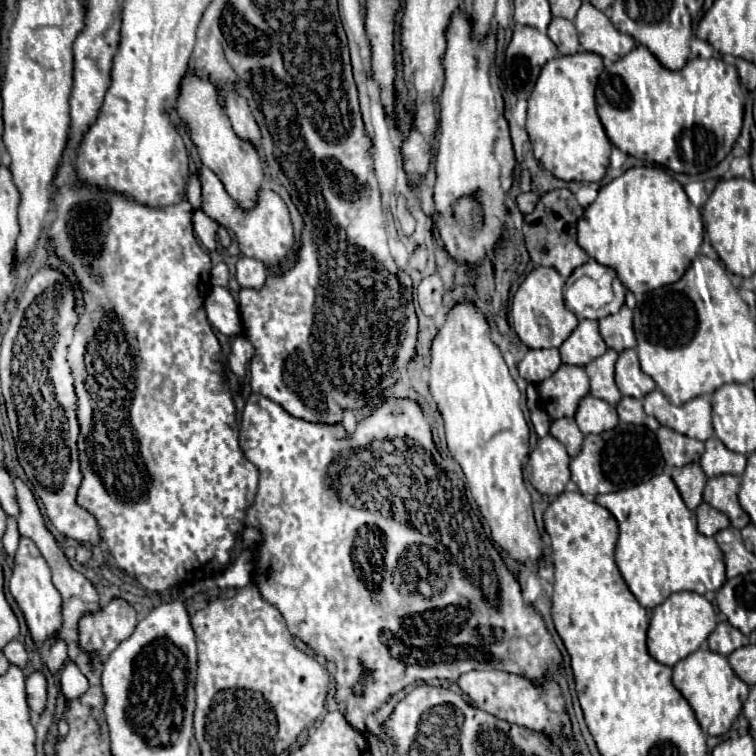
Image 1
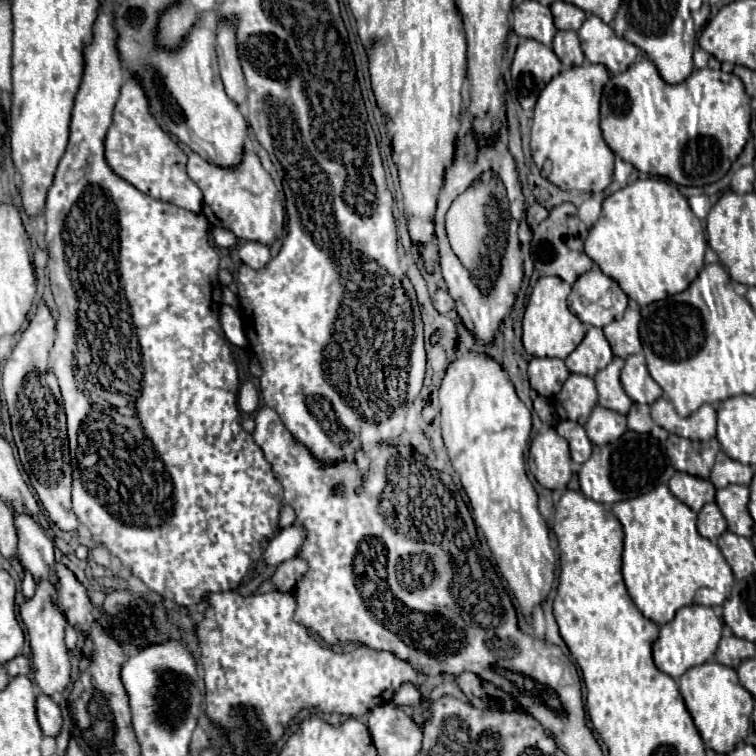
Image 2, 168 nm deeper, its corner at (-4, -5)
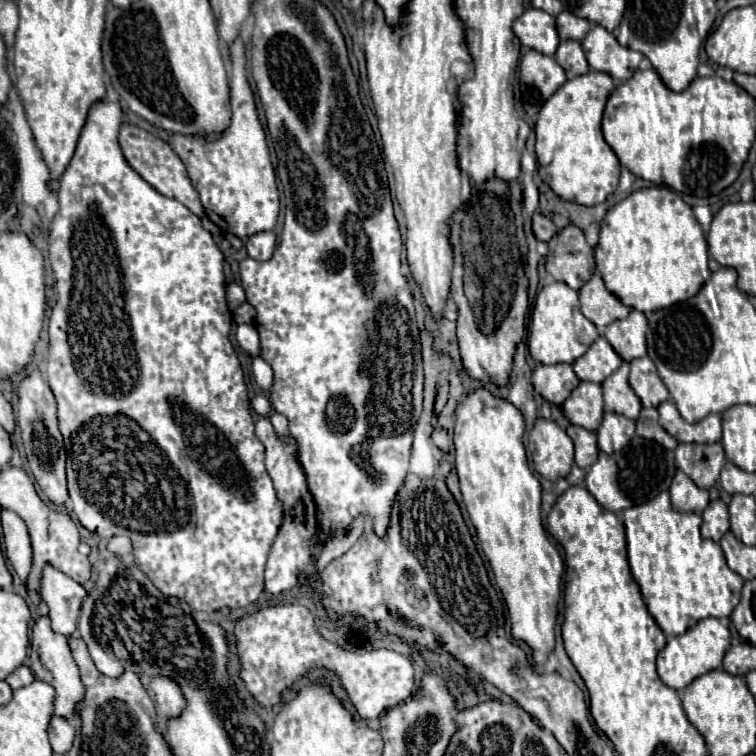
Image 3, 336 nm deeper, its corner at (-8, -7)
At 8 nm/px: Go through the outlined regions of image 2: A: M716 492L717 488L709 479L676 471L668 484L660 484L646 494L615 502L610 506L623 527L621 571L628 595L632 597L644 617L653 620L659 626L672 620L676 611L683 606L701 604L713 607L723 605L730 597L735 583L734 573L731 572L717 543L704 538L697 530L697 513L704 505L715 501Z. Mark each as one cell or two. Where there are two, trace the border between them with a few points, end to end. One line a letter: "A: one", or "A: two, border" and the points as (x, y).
A: two, border (667, 484), (667, 487), (696, 513)

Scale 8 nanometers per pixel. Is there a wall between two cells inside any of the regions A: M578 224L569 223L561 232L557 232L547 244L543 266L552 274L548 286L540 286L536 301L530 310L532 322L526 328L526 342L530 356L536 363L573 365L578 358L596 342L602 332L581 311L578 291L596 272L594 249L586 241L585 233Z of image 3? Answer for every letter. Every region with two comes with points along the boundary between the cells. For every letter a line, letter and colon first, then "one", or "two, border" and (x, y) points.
A: two, border (551, 280), (563, 281), (577, 291)

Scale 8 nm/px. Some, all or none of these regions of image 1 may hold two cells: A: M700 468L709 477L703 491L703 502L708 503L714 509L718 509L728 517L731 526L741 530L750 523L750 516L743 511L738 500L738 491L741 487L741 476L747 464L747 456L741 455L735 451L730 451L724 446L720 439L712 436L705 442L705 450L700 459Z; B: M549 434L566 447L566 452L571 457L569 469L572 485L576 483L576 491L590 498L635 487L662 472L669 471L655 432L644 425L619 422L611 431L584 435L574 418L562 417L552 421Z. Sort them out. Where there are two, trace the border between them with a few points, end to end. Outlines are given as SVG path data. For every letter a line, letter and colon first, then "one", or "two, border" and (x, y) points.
A: two, border (740, 476), (726, 473), (709, 478)
B: two, border (585, 435), (581, 449), (571, 458)

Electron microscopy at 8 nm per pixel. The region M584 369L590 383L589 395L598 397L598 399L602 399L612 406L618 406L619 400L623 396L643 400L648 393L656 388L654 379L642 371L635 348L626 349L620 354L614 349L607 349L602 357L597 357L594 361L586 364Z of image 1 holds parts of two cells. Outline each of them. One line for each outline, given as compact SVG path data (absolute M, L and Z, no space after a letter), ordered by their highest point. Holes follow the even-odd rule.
M635 348L619 354L615 363L615 382L622 396L641 400L656 388L654 379L642 371Z
M607 349L602 357L597 357L584 366L590 383L589 395L612 406L618 406L620 398L623 397L615 382L615 363L618 356L614 349Z

